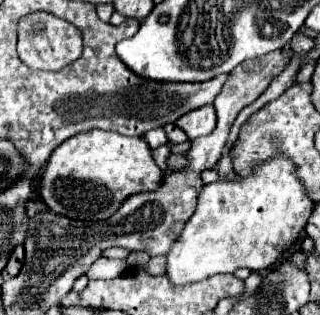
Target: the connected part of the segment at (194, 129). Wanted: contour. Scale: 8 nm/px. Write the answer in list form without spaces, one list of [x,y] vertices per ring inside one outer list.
[[[203,105],[199,109],[193,109],[191,113],[181,115],[175,121],[177,127],[181,127],[189,139],[197,139],[203,135],[209,135],[215,125],[217,125],[217,115],[215,115],[215,107],[213,105]]]

